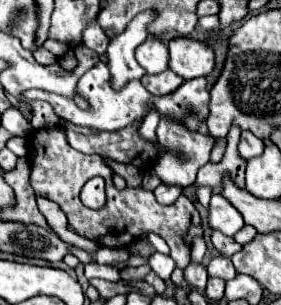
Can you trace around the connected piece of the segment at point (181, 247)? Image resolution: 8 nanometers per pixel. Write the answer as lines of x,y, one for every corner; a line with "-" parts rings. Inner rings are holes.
58,127
38,129
28,137
28,153
30,153
30,181
36,195
46,197
60,205
66,213
68,223
72,225
74,233
98,243
100,247
120,249
136,241
142,233
156,233
170,245
170,255
180,269
186,269
190,263
190,249
192,239
202,235
202,221
200,213
192,205
190,199
180,195
172,205
161,205
156,201
154,193
139,188
125,188
118,190
112,183
112,169
100,159
100,155
84,155
64,141
64,131
-
94,175
104,177
106,181
106,205
102,209
86,209
80,201
80,189
86,185
88,179
-
188,235
188,241
184,241

